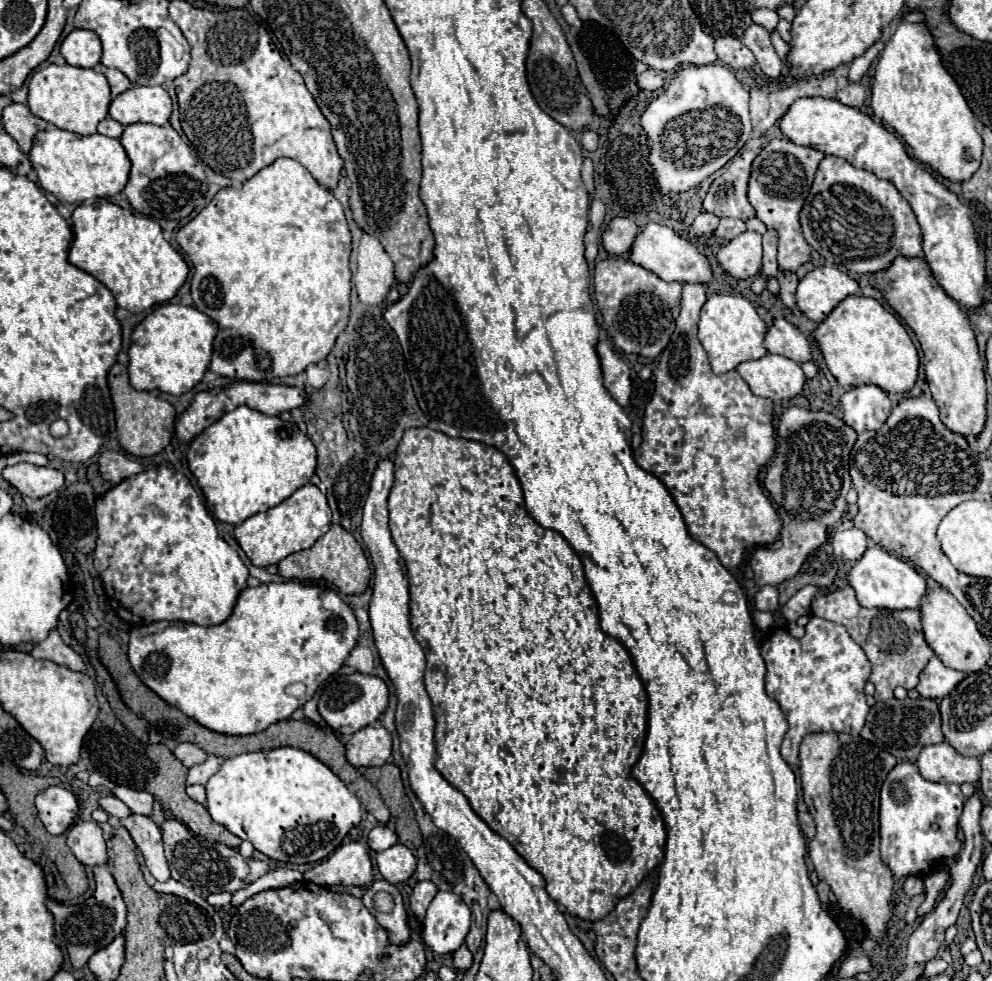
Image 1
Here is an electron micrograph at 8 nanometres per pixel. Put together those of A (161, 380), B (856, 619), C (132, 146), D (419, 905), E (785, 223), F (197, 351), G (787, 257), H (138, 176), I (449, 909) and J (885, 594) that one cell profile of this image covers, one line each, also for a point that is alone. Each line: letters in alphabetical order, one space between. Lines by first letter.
A F
B
C H
D
E G
I
J

